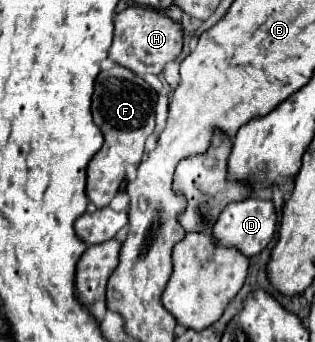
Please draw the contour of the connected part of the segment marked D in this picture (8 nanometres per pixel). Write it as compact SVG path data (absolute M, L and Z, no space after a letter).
M246 198L240 202L232 202L224 208L224 212L220 214L220 220L214 224L212 234L220 246L236 246L246 256L254 256L254 254L260 254L272 242L276 234L276 224L278 224L278 214L272 200Z

